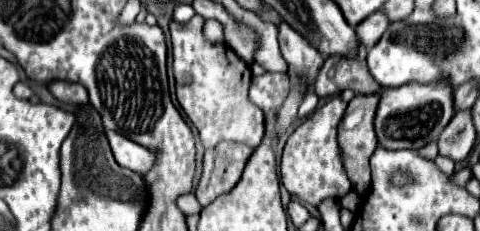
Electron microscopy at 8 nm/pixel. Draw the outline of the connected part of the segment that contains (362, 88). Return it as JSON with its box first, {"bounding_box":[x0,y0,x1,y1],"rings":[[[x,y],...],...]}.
{"bounding_box":[314,47,382,97],"rings":[[[364,47],[356,59],[346,59],[340,55],[328,57],[318,71],[318,79],[314,83],[314,93],[318,97],[336,95],[344,89],[352,89],[358,95],[374,95],[382,91],[382,85],[378,85],[368,73]]]}

